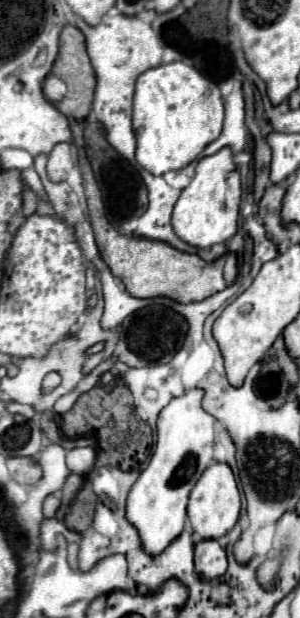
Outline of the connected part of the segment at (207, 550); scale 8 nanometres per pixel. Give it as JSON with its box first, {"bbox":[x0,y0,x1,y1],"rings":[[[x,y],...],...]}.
{"bbox":[195,540,227,578],"rings":[[[201,540],[195,546],[195,572],[203,578],[219,578],[227,570],[225,550],[217,540]]]}

